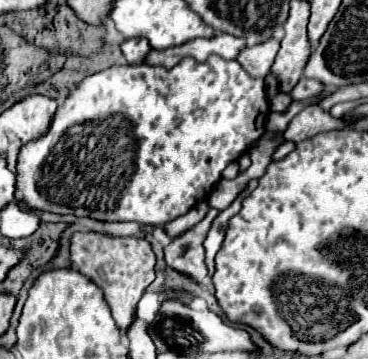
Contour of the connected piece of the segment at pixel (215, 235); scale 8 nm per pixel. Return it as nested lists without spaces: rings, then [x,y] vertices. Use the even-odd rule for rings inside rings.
[[[250,180],[248,186],[246,186],[246,190],[242,190],[242,192],[238,194],[238,198],[236,198],[226,210],[222,210],[222,212],[216,216],[216,220],[212,222],[212,228],[210,228],[210,232],[208,232],[208,238],[204,240],[204,248],[206,248],[206,266],[208,266],[208,279],[211,280],[212,272],[215,272],[214,258],[216,252],[220,250],[222,242],[224,242],[224,230],[226,230],[226,226],[228,226],[228,220],[230,220],[234,214],[238,214],[240,206],[242,206],[242,200],[244,200],[246,196],[250,196],[252,190],[254,190],[256,186],[258,186],[258,180]]]

